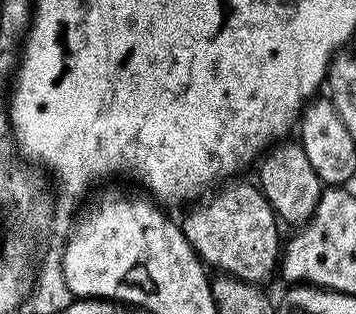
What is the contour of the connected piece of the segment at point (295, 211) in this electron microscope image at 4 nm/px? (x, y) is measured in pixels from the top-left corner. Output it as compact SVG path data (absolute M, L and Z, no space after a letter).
M283 140L272 145L258 159L259 179L257 185L269 204L275 210L280 223L291 225L291 228L302 228L315 217L315 209L324 192L323 181L313 172L309 156L305 156L302 146L295 140Z

